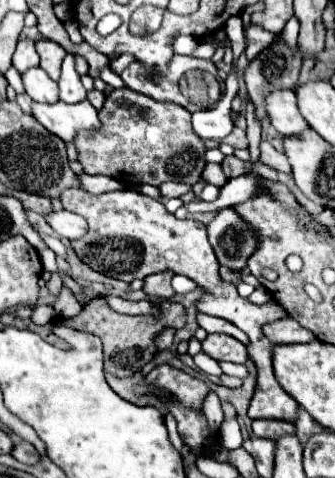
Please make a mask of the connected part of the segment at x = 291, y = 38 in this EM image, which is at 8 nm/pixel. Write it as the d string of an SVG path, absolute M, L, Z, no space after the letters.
M292 17L286 25L284 25L284 29L282 29L282 33L280 33L280 37L284 39L284 43L290 47L290 49L296 49L298 47L298 31L300 31L300 21L296 19L296 17Z

